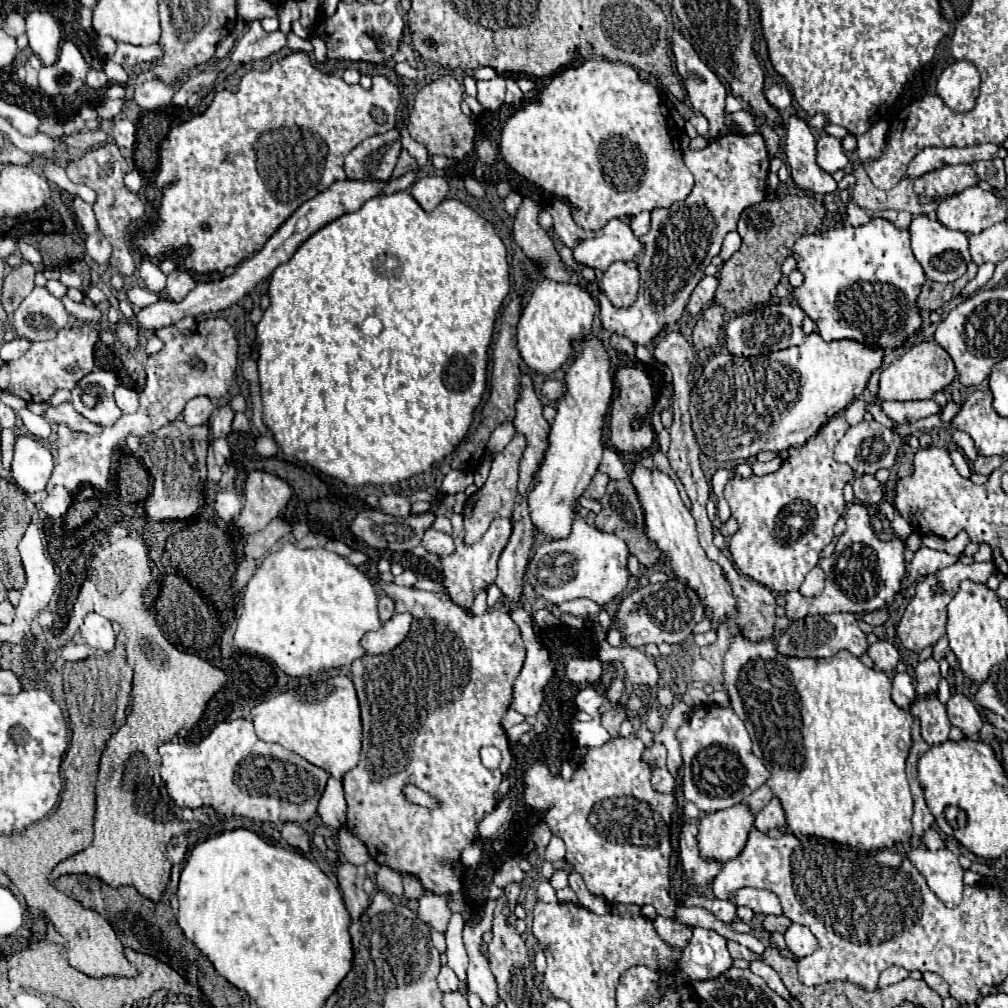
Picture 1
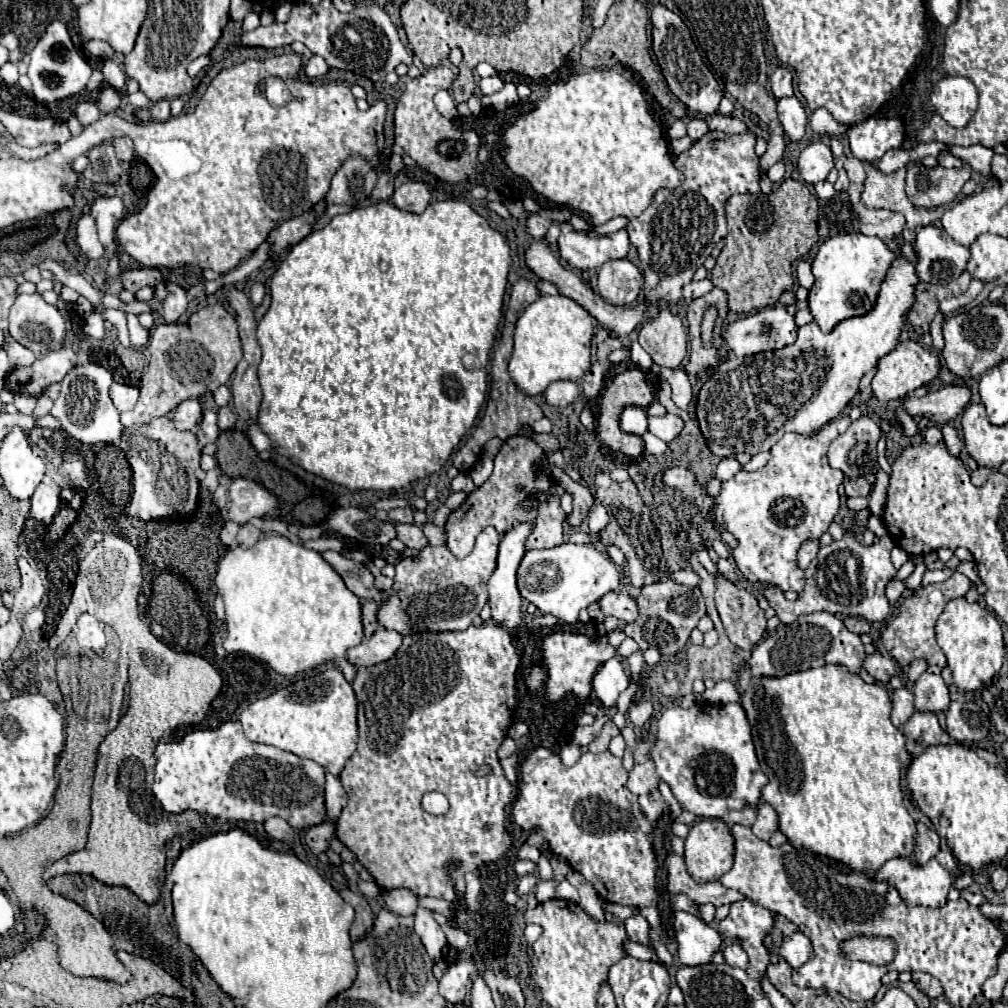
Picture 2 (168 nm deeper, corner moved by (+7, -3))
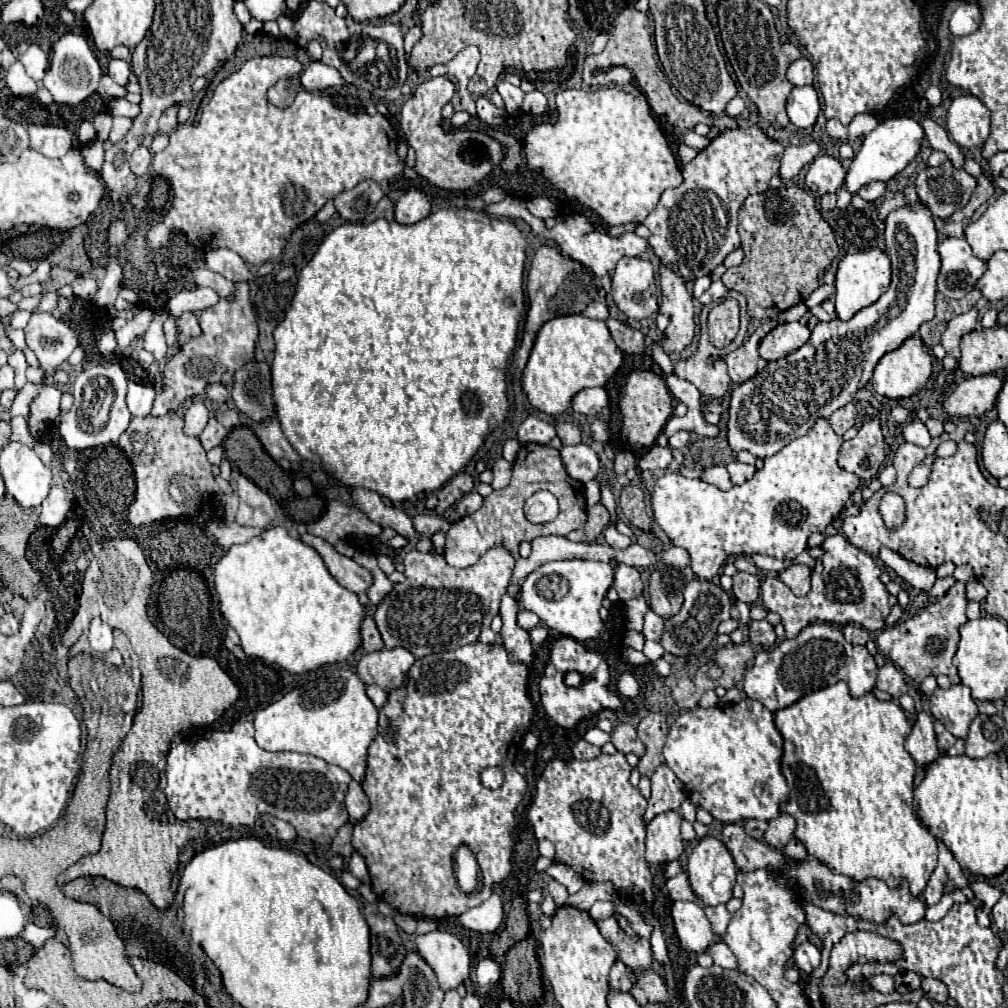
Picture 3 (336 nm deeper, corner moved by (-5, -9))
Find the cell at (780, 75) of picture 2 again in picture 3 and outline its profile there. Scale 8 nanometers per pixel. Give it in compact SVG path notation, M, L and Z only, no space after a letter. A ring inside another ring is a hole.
M798 58L790 64L788 68L788 80L794 86L804 86L804 84L812 84L814 80L814 66L808 58Z

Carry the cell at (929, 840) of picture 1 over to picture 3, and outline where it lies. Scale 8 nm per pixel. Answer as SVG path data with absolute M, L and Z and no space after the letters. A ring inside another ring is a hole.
M976 880L970 884L970 888L974 890L974 896L982 902L982 906L986 910L992 910L992 906L998 902L998 898L1002 896L1002 892L998 888L992 888L990 884L982 882L982 880Z

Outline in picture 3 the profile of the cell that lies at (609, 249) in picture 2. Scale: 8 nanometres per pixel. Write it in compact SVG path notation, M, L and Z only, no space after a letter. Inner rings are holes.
M584 214L566 216L566 218L558 220L556 226L550 230L550 238L562 248L562 252L566 256L582 262L596 276L610 274L620 258L624 258L624 256L640 256L648 248L648 242L644 238L636 236L634 232L624 232L622 236L610 236L606 230L600 230L598 226L594 226L590 222L590 218L586 218Z

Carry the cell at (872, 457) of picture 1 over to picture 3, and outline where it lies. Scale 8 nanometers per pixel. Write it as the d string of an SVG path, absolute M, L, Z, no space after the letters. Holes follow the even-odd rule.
M872 418L860 426L858 434L852 440L842 442L838 464L840 464L840 468L854 472L860 480L872 480L878 474L878 468L882 466L882 462L884 462L884 436L880 430L880 422L876 418Z

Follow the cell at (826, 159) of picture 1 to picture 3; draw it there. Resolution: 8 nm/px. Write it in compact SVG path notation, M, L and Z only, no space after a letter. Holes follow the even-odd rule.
M816 156L814 162L810 164L808 172L806 172L806 188L814 190L822 196L822 194L828 194L828 192L836 192L842 182L844 182L844 168L840 164L840 160L832 158L832 156Z

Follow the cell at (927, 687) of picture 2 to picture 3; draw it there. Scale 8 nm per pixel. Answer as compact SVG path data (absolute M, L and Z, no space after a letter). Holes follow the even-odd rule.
M964 684L950 686L948 690L938 688L930 696L930 710L956 738L966 738L970 722L978 716L978 706L970 696L970 688Z

